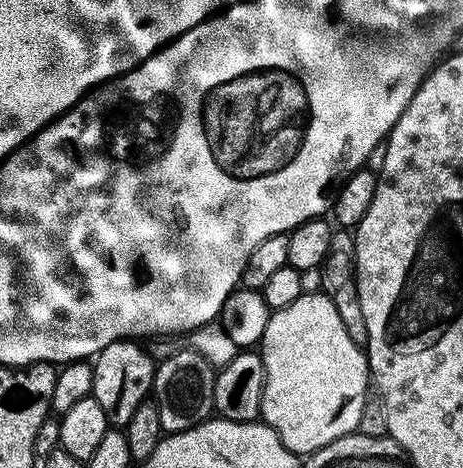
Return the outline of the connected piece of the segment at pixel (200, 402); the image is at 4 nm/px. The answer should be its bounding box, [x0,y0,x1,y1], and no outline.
[152,350,217,435]

